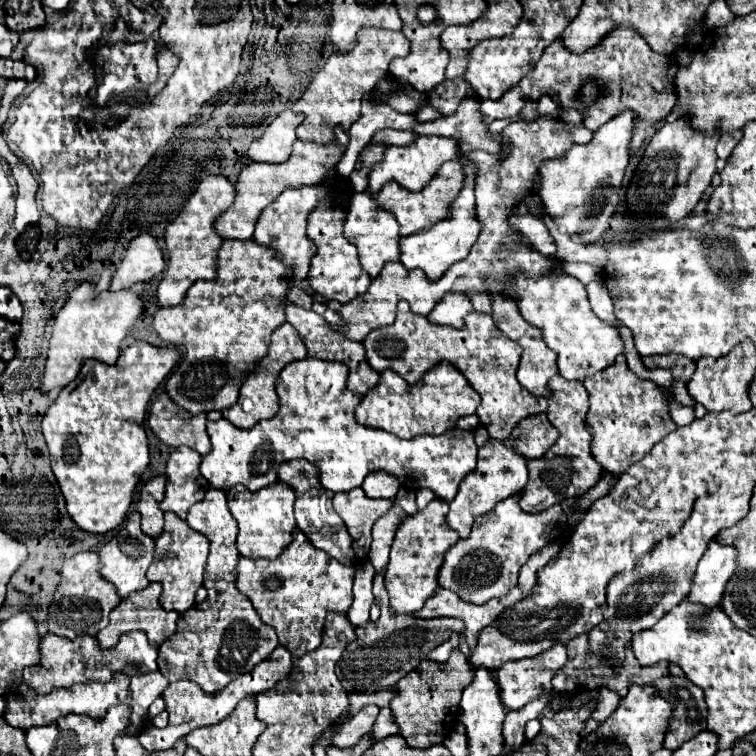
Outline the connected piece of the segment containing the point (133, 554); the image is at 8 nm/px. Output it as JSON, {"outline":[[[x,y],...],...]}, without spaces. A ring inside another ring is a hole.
{"outline":[[[133,538],[129,548],[121,544],[103,544],[101,552],[101,576],[109,580],[121,598],[129,592],[143,590],[149,586],[145,572],[153,560],[153,542]]]}

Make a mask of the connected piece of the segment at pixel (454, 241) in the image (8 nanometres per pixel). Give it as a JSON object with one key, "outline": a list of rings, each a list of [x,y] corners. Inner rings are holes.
{"outline":[[[461,160],[463,168],[465,168],[465,184],[463,184],[463,192],[455,198],[453,202],[453,208],[451,208],[451,218],[447,220],[441,220],[439,224],[433,224],[433,228],[425,228],[421,232],[415,232],[413,236],[405,236],[399,240],[399,248],[401,248],[401,264],[407,268],[407,270],[415,270],[415,268],[421,268],[427,278],[431,282],[437,282],[447,270],[451,264],[463,260],[471,246],[475,244],[477,236],[479,236],[479,230],[477,230],[477,216],[475,216],[475,196],[473,196],[473,188],[475,188],[475,166],[469,164],[467,160]]]}

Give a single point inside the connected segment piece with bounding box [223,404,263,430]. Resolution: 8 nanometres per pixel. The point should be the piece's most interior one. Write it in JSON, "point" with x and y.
{"point":[235,415]}

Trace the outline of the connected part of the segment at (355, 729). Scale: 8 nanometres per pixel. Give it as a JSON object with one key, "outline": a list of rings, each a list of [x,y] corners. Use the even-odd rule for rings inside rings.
{"outline":[[[377,706],[361,708],[361,712],[357,716],[353,716],[349,722],[345,722],[337,730],[337,734],[333,736],[333,744],[339,748],[349,748],[349,746],[357,744],[357,740],[361,740],[361,736],[365,736],[365,732],[371,732],[371,726],[373,726],[377,714],[379,714]]]}

